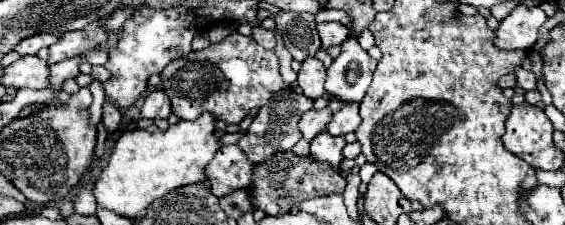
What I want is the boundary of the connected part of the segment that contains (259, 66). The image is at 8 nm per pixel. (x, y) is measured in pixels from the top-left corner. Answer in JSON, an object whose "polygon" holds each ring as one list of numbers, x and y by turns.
{"polygon":[[233,32,217,44,211,44,199,52,189,52,189,56,171,60,169,66,165,66,165,70,161,72,159,88,169,96,171,110,177,110,179,118,195,120,203,112,209,112,211,116,215,116,217,120,223,120,227,124,239,124,251,108,265,106,267,100,275,92,285,90,289,86,283,82,283,78,279,74,279,58,273,50,261,48,251,36,243,36,239,32]]}

